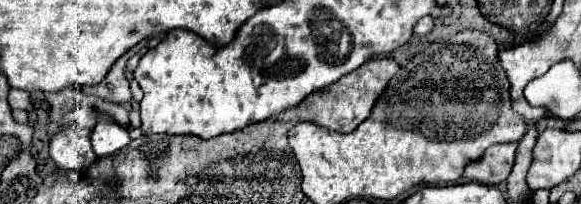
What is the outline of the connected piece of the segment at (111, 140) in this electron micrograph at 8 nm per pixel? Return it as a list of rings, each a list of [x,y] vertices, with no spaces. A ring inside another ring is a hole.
[[[102,114],[98,118],[98,124],[92,130],[92,148],[96,156],[114,154],[120,148],[124,148],[128,142],[130,142],[128,130],[116,124],[114,118],[110,118],[108,114]]]

